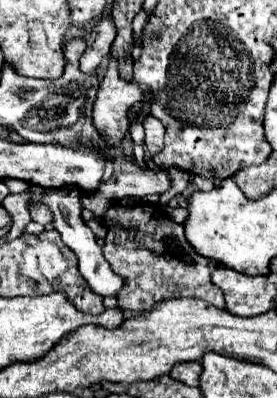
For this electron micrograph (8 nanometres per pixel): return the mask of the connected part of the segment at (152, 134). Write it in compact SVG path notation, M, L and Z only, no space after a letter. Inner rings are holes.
M149 115L145 121L145 147L149 149L151 155L157 155L163 149L163 135L165 135L165 127L153 117Z

